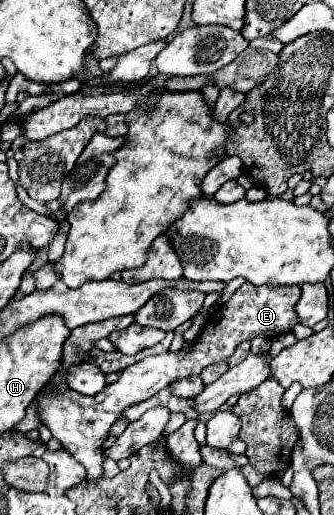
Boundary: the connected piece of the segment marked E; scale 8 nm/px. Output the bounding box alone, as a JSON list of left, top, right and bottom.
[38,283,300,481]

